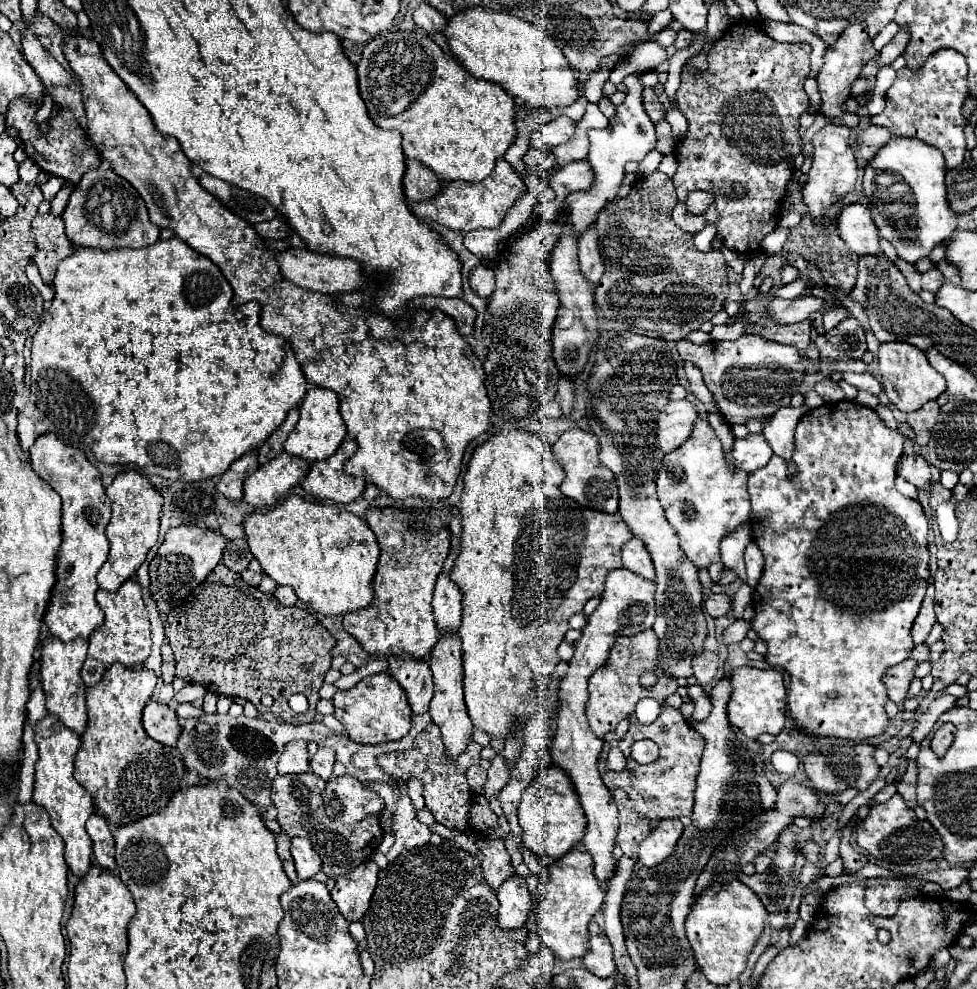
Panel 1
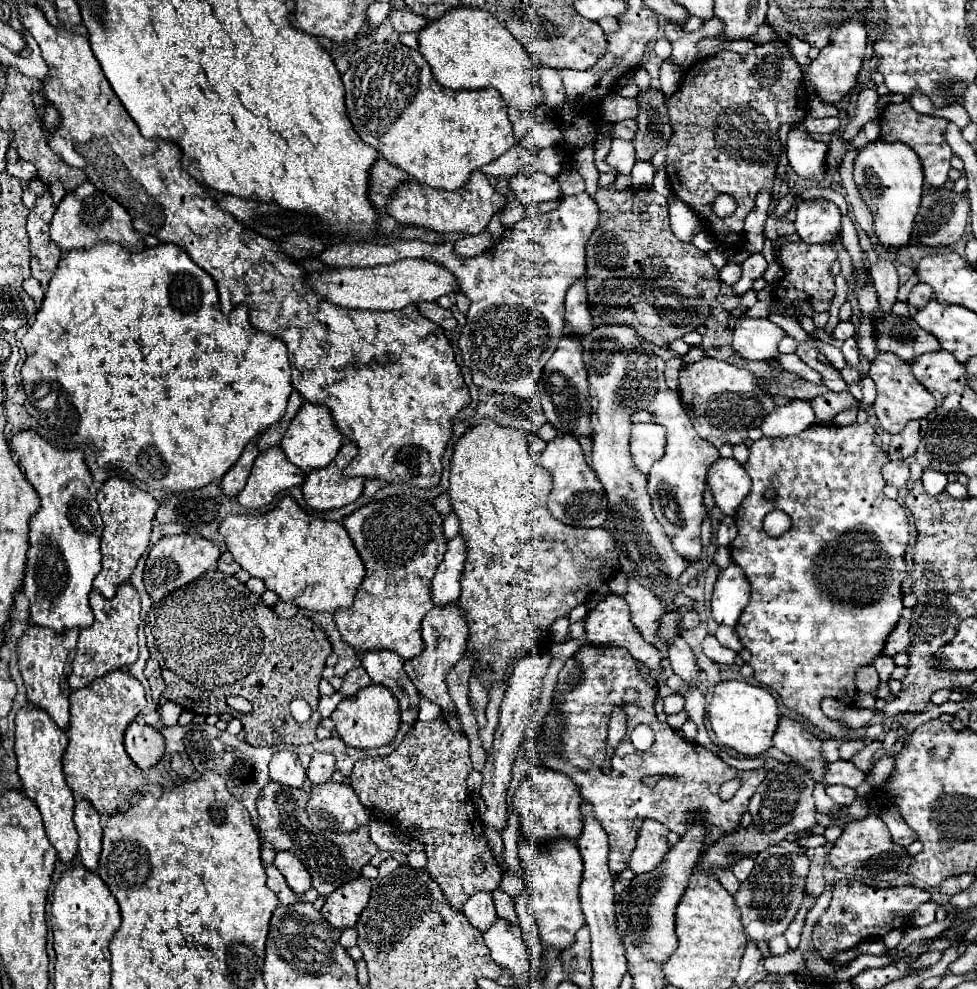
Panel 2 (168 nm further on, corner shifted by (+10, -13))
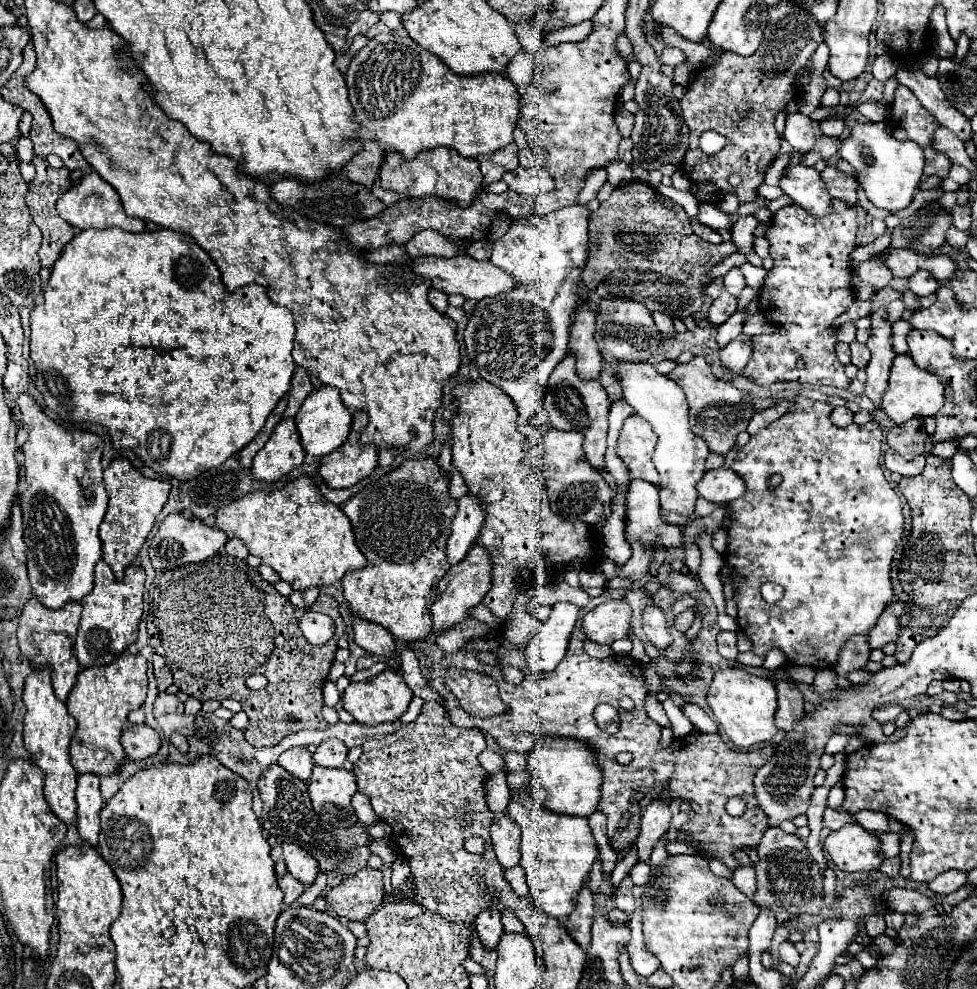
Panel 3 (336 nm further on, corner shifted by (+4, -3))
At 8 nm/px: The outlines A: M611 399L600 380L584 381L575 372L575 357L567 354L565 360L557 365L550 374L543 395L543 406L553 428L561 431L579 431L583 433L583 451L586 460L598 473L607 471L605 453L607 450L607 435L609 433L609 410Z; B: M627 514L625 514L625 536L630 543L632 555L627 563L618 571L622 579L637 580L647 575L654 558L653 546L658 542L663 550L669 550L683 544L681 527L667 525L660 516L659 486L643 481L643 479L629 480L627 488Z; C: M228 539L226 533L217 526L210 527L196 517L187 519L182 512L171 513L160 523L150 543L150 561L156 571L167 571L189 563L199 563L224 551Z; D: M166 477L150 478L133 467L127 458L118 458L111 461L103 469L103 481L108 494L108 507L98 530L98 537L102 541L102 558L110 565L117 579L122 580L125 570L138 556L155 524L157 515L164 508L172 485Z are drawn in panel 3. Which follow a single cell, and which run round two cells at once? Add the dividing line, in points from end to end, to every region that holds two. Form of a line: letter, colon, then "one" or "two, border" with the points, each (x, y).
A: one
B: one
C: one
D: one

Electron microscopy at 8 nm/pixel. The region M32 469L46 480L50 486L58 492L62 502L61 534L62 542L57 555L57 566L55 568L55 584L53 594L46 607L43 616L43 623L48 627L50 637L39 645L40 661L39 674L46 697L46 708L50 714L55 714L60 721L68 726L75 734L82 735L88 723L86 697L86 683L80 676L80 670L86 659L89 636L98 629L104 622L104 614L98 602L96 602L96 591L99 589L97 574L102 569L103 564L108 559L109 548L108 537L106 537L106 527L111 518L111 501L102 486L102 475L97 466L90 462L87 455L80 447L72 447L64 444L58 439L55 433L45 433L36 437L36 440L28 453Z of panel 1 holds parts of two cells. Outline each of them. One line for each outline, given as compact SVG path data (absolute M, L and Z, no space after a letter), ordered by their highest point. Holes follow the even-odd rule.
M45 433L36 437L36 440L28 453L32 469L46 480L50 486L58 492L62 502L61 534L62 542L57 555L57 566L55 568L55 584L53 594L46 607L43 623L48 627L49 633L61 642L74 641L74 638L87 638L98 629L104 622L104 614L98 602L96 602L96 591L99 589L97 574L108 559L109 548L106 527L111 518L111 501L102 486L102 475L97 466L90 462L87 455L80 447L72 447L64 444L55 433Z
M50 636L39 645L40 661L39 674L46 697L46 708L50 714L55 714L60 721L68 726L75 734L82 735L85 732L88 723L86 697L86 683L80 676L80 670L86 659L89 639L74 638L74 641L61 642L59 638Z

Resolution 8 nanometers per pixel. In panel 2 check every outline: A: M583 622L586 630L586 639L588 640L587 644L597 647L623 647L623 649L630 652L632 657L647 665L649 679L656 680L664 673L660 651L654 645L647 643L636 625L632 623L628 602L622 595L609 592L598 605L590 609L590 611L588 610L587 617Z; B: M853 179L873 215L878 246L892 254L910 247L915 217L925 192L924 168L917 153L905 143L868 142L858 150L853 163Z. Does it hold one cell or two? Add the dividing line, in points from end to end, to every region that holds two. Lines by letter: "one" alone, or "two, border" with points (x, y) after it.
A: one
B: one

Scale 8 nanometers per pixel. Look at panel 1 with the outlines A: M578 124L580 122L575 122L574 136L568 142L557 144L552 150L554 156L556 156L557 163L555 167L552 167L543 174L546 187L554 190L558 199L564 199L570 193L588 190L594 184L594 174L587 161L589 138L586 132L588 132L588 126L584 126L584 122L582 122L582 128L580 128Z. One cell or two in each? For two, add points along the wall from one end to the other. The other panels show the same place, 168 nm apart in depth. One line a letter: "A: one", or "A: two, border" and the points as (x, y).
A: two, border (586, 159), (570, 161), (548, 174), (545, 173)

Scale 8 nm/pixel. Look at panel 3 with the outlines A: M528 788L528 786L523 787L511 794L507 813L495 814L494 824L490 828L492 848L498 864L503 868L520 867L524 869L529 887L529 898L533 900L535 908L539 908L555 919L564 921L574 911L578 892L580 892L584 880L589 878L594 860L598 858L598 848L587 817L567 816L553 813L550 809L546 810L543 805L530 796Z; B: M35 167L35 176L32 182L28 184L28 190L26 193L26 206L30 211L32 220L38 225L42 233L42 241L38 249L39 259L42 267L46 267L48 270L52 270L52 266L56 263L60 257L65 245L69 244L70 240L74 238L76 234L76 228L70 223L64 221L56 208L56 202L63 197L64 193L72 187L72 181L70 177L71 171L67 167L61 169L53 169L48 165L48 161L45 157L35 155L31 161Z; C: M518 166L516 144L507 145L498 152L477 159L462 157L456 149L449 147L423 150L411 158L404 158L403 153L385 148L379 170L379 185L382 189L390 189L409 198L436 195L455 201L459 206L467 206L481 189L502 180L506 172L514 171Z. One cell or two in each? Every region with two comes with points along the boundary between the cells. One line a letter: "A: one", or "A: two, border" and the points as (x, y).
A: two, border (507, 811), (509, 818), (517, 825), (520, 831), (520, 866)
B: one
C: two, border (477, 159), (479, 172), (482, 177), (482, 188)

